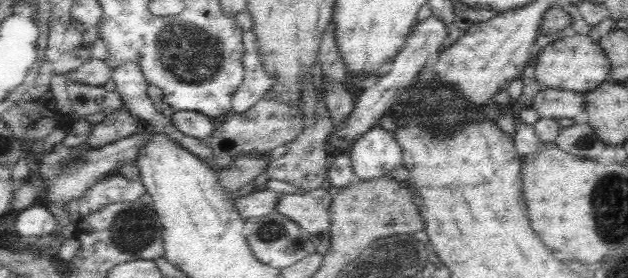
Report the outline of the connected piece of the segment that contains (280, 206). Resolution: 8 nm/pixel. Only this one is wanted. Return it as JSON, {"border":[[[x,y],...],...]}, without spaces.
{"border":[[[322,187],[305,193],[284,193],[274,205],[277,213],[294,221],[310,235],[317,253],[322,257],[329,249],[330,207],[333,197]]]}

